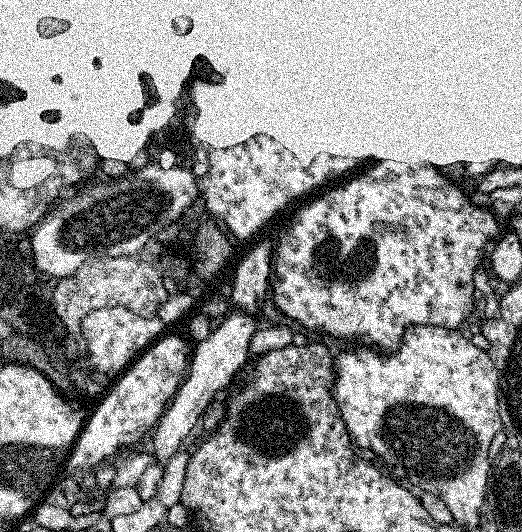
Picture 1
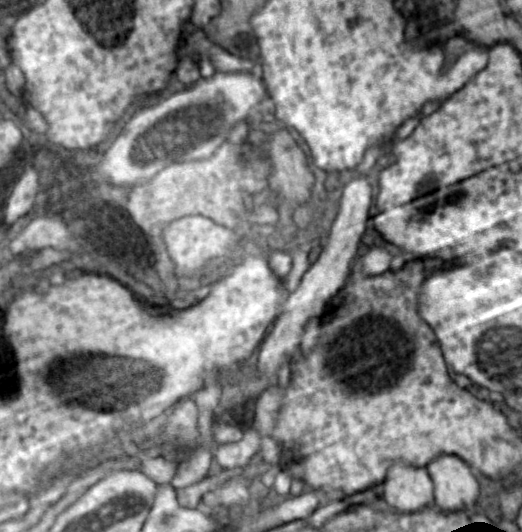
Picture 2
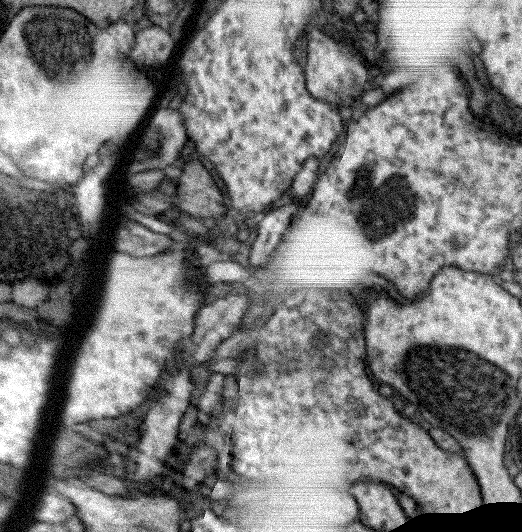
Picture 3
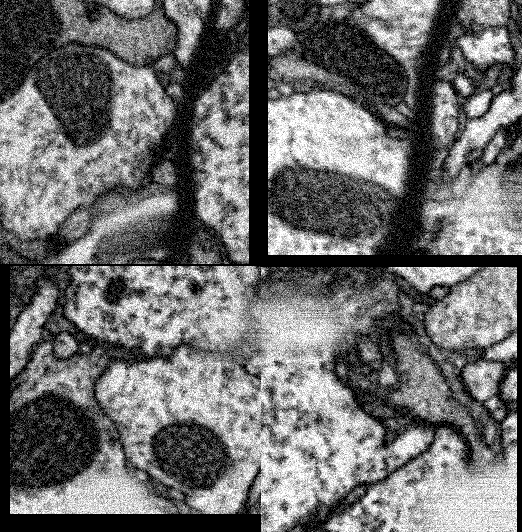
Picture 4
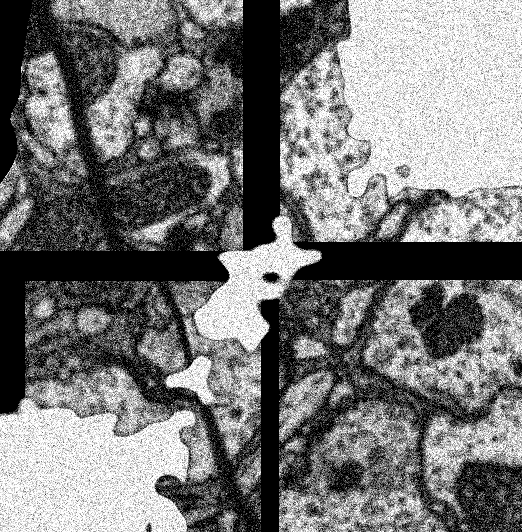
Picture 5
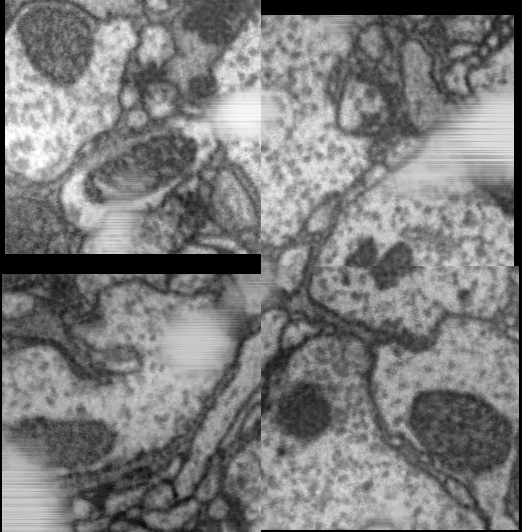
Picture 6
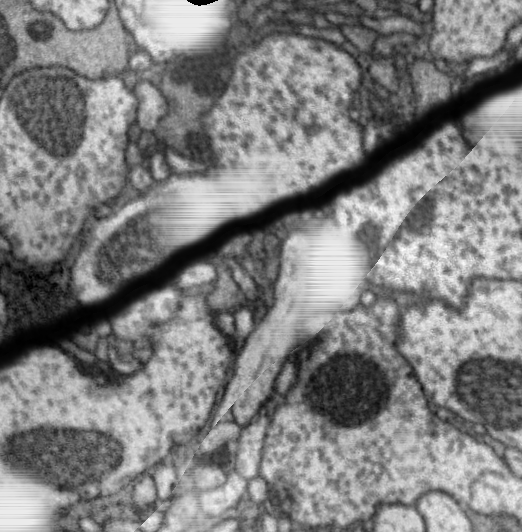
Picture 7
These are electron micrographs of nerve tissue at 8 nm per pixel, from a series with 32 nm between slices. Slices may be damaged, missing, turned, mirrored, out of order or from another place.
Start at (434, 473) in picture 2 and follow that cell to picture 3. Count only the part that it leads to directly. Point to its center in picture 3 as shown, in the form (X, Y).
(380, 510)

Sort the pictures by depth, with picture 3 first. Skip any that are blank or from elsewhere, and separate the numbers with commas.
3, 5, 6, 1, 7, 2, 4

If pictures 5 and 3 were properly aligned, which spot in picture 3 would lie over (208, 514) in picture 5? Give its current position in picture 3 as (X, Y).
(93, 455)

